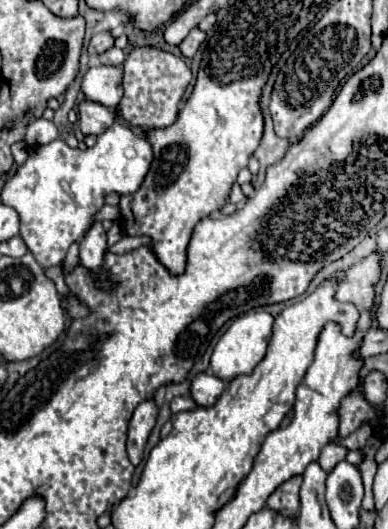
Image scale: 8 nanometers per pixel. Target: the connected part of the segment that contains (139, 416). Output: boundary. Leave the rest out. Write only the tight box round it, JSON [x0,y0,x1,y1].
[127,400,159,466]

